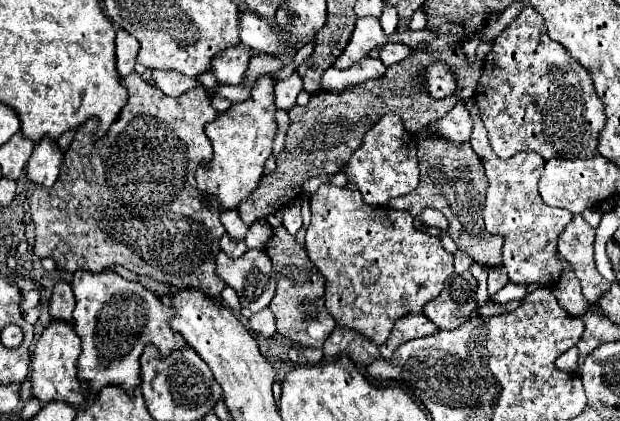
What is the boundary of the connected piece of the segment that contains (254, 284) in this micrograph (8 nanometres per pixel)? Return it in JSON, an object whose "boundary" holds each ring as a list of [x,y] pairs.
{"boundary":[[[253,249],[253,251],[247,251],[245,255],[241,255],[239,259],[231,259],[223,251],[217,255],[217,275],[225,281],[227,287],[235,289],[241,307],[247,307],[251,313],[265,309],[275,295],[275,281],[271,279],[269,273],[271,273],[271,261],[267,259],[265,251]]]}

